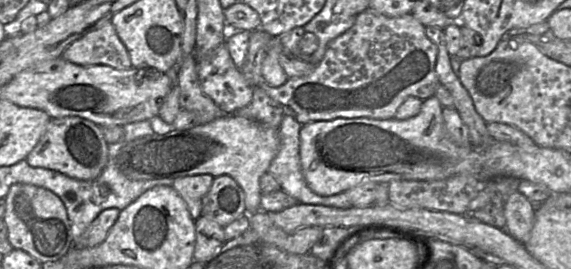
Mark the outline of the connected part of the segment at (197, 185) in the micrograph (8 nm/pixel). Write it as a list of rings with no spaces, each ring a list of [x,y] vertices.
[[[209,174],[178,177],[173,188],[185,201],[191,217],[196,220],[202,215],[202,200],[209,191],[214,177]]]

